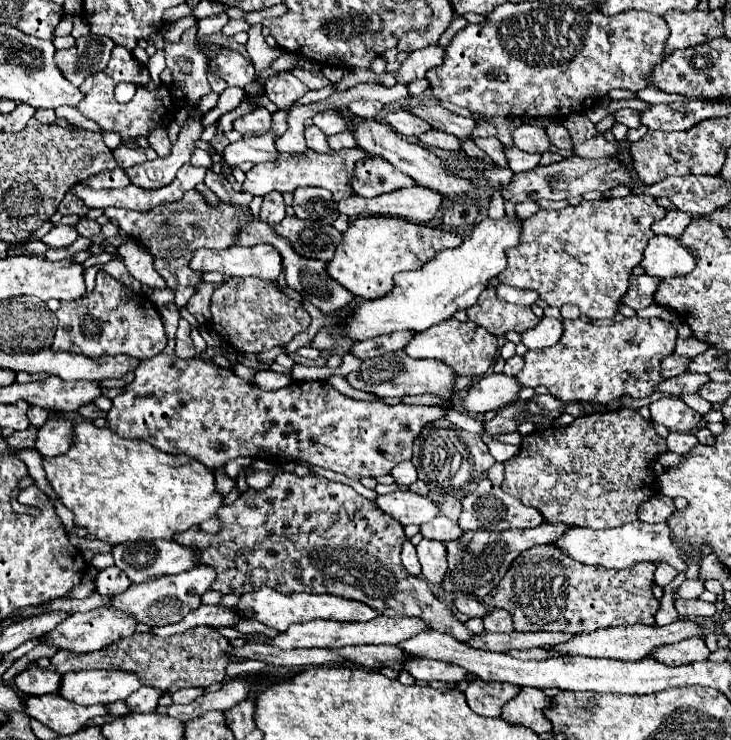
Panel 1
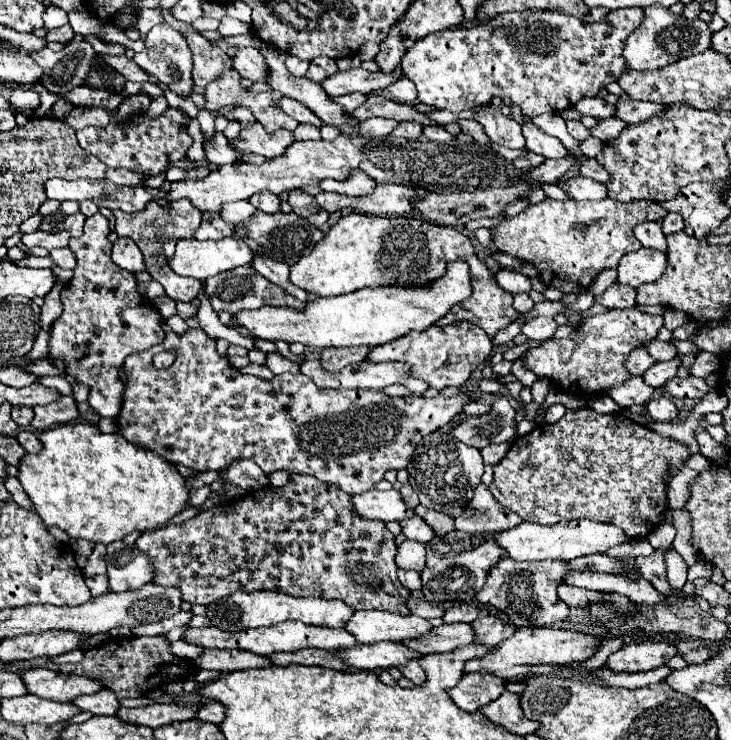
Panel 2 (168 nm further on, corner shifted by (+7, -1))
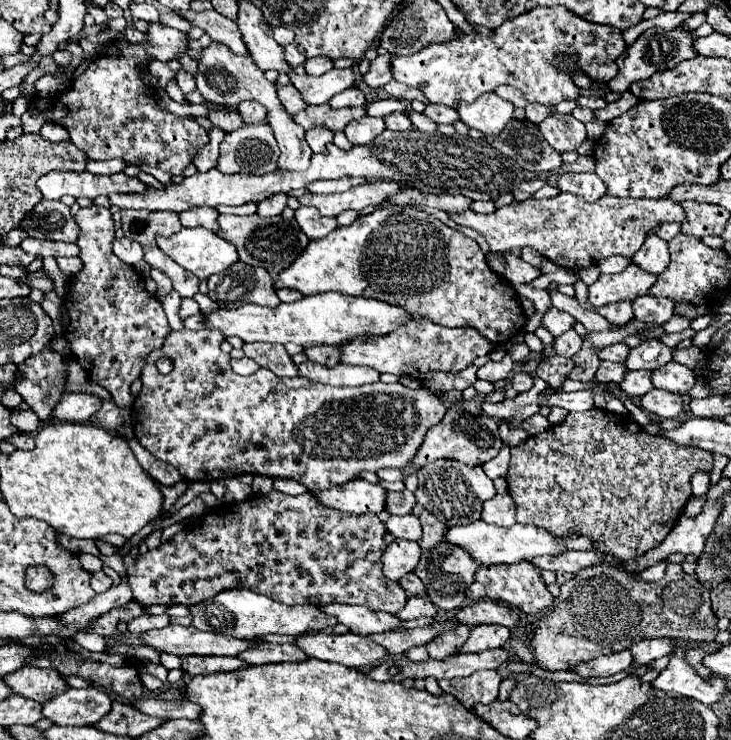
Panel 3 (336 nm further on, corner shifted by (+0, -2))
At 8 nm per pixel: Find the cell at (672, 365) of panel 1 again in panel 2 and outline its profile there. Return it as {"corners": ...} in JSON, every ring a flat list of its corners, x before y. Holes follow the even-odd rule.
{"corners":[[638,348,638,350,634,350,630,356,628,356,628,360,626,360,626,368,628,368,628,372,632,374,632,376,644,376,644,370,646,368,650,368,650,366,654,366,654,362,656,360,652,360,650,358,650,354,646,352,646,348]]}

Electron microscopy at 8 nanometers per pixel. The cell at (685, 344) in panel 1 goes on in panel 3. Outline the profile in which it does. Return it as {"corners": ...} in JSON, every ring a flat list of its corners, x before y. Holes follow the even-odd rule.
{"corners":[[649,339,629,351,625,359,625,369,627,371,635,371,635,369,653,371,653,369,663,367,669,361,671,361,671,347,663,345,657,339]]}

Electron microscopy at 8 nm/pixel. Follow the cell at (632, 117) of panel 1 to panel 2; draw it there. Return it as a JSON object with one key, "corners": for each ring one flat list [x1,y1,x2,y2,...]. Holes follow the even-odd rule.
{"corners":[[598,96,596,98,584,98,574,108,582,116,592,116,592,118,598,118,598,120,604,120,604,118,614,116,614,106,608,104,604,98,598,98]]}

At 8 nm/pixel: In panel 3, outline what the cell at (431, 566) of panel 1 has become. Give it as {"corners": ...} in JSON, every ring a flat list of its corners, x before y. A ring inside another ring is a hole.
{"corners":[[393,541,383,551,383,575,391,581,399,581,403,575,411,573,419,563,421,547,417,541]]}

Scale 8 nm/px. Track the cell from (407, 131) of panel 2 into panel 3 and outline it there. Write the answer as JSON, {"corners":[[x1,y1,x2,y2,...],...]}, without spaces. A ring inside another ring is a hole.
{"corners":[[399,111,385,115,383,121,385,121,385,127,393,129,393,131,407,131,407,129,413,127,411,121,409,121,409,117,407,117,407,113,399,113]]}

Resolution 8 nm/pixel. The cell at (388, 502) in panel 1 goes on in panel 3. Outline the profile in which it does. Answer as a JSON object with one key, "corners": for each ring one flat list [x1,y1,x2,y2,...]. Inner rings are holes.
{"corners":[[351,479,343,485,335,485,325,491,309,491,323,507,337,509,341,513,381,513,385,489,361,479]]}

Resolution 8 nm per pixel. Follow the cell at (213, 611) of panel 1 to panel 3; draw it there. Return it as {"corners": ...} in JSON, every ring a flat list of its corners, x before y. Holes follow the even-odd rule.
{"corners":[[139,615,135,619,131,619,127,623,127,631,129,633,145,633,149,629,159,629,159,627,167,627,169,625,169,617,167,615,161,615,161,617,151,617,151,615]]}

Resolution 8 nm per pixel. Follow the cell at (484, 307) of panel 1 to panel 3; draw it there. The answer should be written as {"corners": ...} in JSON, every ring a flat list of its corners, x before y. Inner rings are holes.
{"corners":[[379,207,371,215,361,215,349,227,337,227,327,237,311,241,295,265,279,273,273,287,297,289,303,295,339,291,379,299,405,309,413,319,425,317,445,327,475,327,495,347,511,341,513,335,527,323,515,289,509,283,501,283,501,277,489,269,479,245,461,231,455,231,439,219,413,207]]}

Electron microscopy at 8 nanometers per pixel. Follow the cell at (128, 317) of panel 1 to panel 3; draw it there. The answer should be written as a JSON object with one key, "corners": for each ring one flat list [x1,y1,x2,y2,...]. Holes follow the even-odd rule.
{"corners":[[91,205,77,211,75,223,79,225,75,243,79,247,83,269,71,277,63,301,69,315,65,339,71,343,71,353,89,377,113,395,113,403,131,407,131,383,139,379,147,355,153,349,163,347,171,329,161,303,147,291,145,279,131,265,113,255,111,241,115,239,115,223,111,211]]}

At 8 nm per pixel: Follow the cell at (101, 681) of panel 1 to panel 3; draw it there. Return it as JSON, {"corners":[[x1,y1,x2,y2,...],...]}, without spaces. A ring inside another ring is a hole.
{"corners":[[23,665,15,673,9,673,3,677,7,687,23,695,27,699,33,699,37,703,47,701,47,697,53,697,55,693,61,693,65,687,69,687,57,671,53,669,37,669,31,665]]}

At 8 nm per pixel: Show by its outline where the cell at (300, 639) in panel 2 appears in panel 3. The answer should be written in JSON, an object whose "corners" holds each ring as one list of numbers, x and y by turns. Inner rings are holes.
{"corners":[[169,625,163,629,151,629,141,633,141,641,159,653,171,655,239,655,253,643,235,641,233,637,223,637,219,633,203,633,191,627]]}

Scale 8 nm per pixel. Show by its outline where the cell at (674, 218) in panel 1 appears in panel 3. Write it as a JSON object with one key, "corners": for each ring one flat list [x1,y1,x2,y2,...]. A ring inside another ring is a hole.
{"corners":[[651,233,643,247,633,255,633,263,639,265,643,271,651,273,651,275,659,275,667,269,669,265,669,249,665,241,659,241,659,237,655,237,655,233]]}

